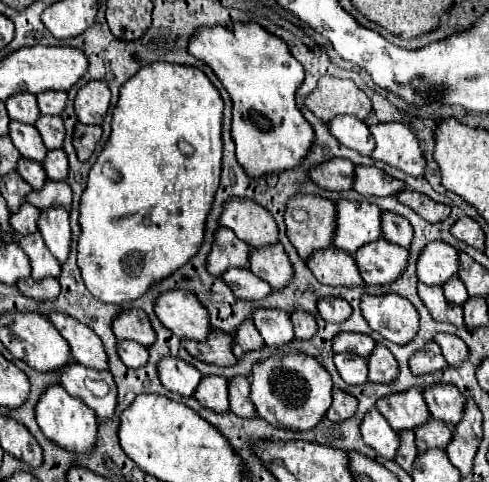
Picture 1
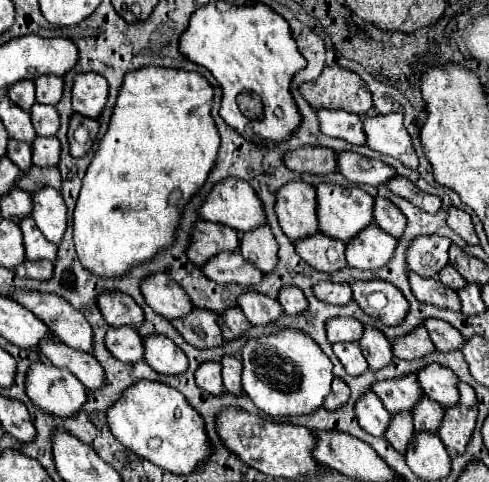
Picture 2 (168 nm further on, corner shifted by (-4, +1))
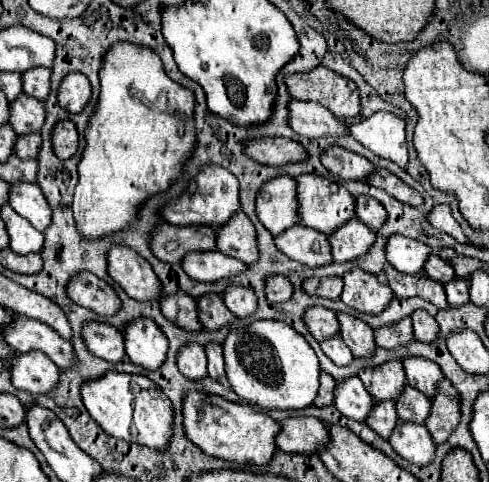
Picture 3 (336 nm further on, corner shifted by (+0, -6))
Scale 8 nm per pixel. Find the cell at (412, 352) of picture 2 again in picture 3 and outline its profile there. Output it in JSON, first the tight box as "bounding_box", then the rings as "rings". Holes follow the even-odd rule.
{"bounding_box":[375,318,415,350],"rings":[[[403,318],[397,324],[385,326],[375,332],[377,332],[377,346],[381,346],[385,350],[395,350],[399,346],[407,346],[415,338],[411,318]]]}

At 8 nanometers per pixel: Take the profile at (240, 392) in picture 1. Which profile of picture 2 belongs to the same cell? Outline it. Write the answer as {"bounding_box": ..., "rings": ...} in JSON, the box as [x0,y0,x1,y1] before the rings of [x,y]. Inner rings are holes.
{"bounding_box":[221,355,241,395],"rings":[[[225,355],[221,359],[221,377],[223,377],[223,387],[229,393],[239,395],[241,393],[241,361],[235,359],[233,355]]]}

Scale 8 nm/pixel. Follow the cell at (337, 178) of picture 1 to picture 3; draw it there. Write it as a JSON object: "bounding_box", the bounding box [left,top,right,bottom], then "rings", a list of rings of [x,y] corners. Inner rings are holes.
{"bounding_box":[245,138,309,168],"rings":[[[265,138],[259,142],[249,142],[245,146],[245,152],[249,158],[275,168],[291,162],[305,162],[309,158],[299,142],[285,140],[285,138],[275,138],[275,140]]]}

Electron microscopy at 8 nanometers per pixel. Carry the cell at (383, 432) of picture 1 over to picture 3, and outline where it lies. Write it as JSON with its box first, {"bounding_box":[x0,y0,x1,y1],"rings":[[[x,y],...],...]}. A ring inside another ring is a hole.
{"bounding_box":[335,378,373,422],"rings":[[[349,378],[335,388],[335,408],[351,420],[365,422],[373,410],[373,398],[359,378]]]}

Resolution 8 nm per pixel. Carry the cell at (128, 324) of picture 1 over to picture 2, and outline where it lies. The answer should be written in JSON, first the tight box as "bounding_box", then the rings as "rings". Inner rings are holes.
{"bounding_box":[97,291,143,327],"rings":[[[105,291],[97,295],[97,307],[111,327],[137,327],[143,323],[141,307],[121,291]]]}

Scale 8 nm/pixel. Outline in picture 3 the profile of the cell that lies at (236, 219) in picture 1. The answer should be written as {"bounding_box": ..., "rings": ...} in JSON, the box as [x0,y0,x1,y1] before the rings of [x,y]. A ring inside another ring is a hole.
{"bounding_box":[161,166,241,228],"rings":[[[205,166],[199,176],[189,184],[185,194],[177,200],[173,200],[161,214],[169,224],[177,226],[211,226],[211,228],[221,228],[229,222],[229,218],[241,210],[239,202],[239,184],[237,178],[219,166]]]}

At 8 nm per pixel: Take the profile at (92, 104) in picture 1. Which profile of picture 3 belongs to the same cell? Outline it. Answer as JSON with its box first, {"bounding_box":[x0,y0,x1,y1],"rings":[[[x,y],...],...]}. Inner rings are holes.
{"bounding_box":[59,74,91,112],"rings":[[[69,74],[59,86],[59,106],[67,112],[81,112],[91,100],[91,84],[85,74]]]}

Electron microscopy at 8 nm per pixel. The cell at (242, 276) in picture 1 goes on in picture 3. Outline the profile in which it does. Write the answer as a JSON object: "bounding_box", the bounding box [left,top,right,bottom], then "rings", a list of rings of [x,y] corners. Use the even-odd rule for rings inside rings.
{"bounding_box":[183,250,247,282],"rings":[[[219,250],[205,254],[189,254],[183,260],[183,270],[197,282],[217,282],[223,278],[233,278],[243,274],[247,266],[231,256],[221,254]]]}

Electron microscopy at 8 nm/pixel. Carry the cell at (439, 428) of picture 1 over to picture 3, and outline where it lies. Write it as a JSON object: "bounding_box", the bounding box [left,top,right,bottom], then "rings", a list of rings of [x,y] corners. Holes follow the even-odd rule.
{"bounding_box":[395,386,431,424],"rings":[[[405,386],[405,392],[397,400],[395,408],[397,408],[399,420],[413,422],[413,424],[425,424],[425,420],[429,418],[431,400],[427,396],[421,396],[421,392],[417,392],[415,388]]]}

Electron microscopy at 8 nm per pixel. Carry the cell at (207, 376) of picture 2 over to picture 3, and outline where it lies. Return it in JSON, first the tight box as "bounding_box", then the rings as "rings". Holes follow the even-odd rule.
{"bounding_box":[177,344,207,380],"rings":[[[189,344],[181,348],[177,366],[183,376],[189,380],[203,380],[207,378],[207,360],[205,360],[205,350],[199,344]]]}

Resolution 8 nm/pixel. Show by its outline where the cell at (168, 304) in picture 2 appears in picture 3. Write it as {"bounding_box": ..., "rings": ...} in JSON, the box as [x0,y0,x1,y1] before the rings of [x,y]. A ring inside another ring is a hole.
{"bounding_box":[107,246,163,302],"rings":[[[113,246],[107,254],[109,276],[133,298],[139,302],[159,300],[163,294],[161,280],[153,272],[151,264],[137,256],[127,246]]]}

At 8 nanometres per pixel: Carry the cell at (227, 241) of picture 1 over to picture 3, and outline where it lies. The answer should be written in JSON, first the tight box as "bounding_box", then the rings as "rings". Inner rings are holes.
{"bounding_box":[151,222,217,266],"rings":[[[163,222],[153,232],[151,248],[159,260],[181,266],[185,254],[215,250],[215,242],[217,234],[213,232],[213,228],[173,226],[169,222]]]}

